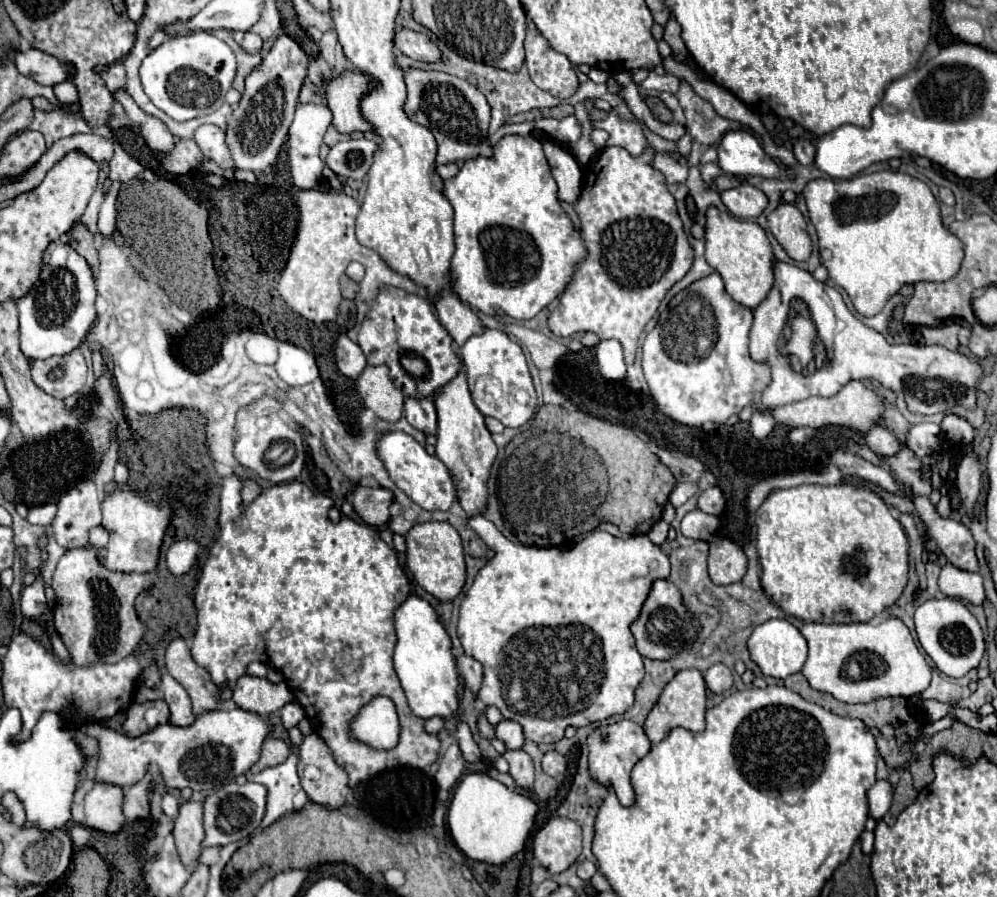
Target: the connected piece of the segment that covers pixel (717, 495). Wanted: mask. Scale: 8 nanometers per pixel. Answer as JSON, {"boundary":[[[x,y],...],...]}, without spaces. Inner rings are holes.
{"boundary":[[[718,486],[708,488],[700,498],[698,498],[698,508],[706,514],[722,514],[724,510],[724,494]]]}

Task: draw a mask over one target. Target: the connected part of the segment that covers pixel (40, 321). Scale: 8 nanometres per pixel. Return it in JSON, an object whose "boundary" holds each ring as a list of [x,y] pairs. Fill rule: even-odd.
{"boundary":[[[60,240],[52,242],[40,278],[28,296],[16,300],[20,312],[20,348],[24,356],[30,360],[46,360],[50,356],[70,354],[70,350],[78,348],[96,318],[94,300],[96,288],[86,260],[68,244],[62,244]],[[58,248],[64,248],[64,252]]]}

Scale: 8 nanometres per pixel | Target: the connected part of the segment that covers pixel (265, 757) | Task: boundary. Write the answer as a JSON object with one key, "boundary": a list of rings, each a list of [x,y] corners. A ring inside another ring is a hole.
{"boundary":[[[266,738],[266,742],[262,744],[262,754],[260,754],[260,760],[250,768],[252,774],[258,774],[260,770],[272,766],[272,764],[280,764],[288,758],[290,754],[290,746],[280,740],[280,738]]]}

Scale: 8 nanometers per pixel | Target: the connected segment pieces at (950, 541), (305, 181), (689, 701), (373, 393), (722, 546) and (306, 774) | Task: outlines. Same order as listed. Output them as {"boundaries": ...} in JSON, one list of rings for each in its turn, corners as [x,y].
{"boundaries":[[[[928,498],[912,500],[916,504],[916,514],[928,528],[929,536],[938,542],[949,562],[957,568],[977,572],[979,565],[975,553],[976,543],[971,531],[960,522],[938,516]]],[[[298,104],[296,108],[296,114],[294,114],[294,122],[288,130],[288,164],[290,164],[290,174],[292,174],[292,180],[294,180],[294,186],[300,188],[300,190],[306,190],[306,188],[314,188],[322,176],[322,168],[324,168],[324,162],[320,160],[318,156],[318,150],[320,150],[320,144],[322,144],[322,136],[326,132],[326,128],[330,126],[332,122],[332,114],[328,110],[328,106],[324,104]]],[[[680,670],[672,678],[672,682],[668,682],[658,704],[648,714],[644,732],[648,734],[652,744],[658,744],[676,726],[682,726],[682,728],[698,734],[704,730],[704,714],[706,714],[706,684],[704,684],[702,674],[698,670]]],[[[366,366],[358,378],[358,394],[364,404],[386,422],[398,422],[404,412],[404,396],[394,388],[386,366]]],[[[716,538],[710,542],[708,574],[716,584],[732,584],[742,580],[746,574],[746,564],[748,558],[736,542],[728,538]]],[[[312,732],[308,734],[298,750],[298,776],[302,778],[302,788],[308,794],[308,798],[324,808],[340,808],[346,802],[346,796],[350,792],[348,788],[348,774],[334,762],[332,752],[324,744],[324,740]]]]}

